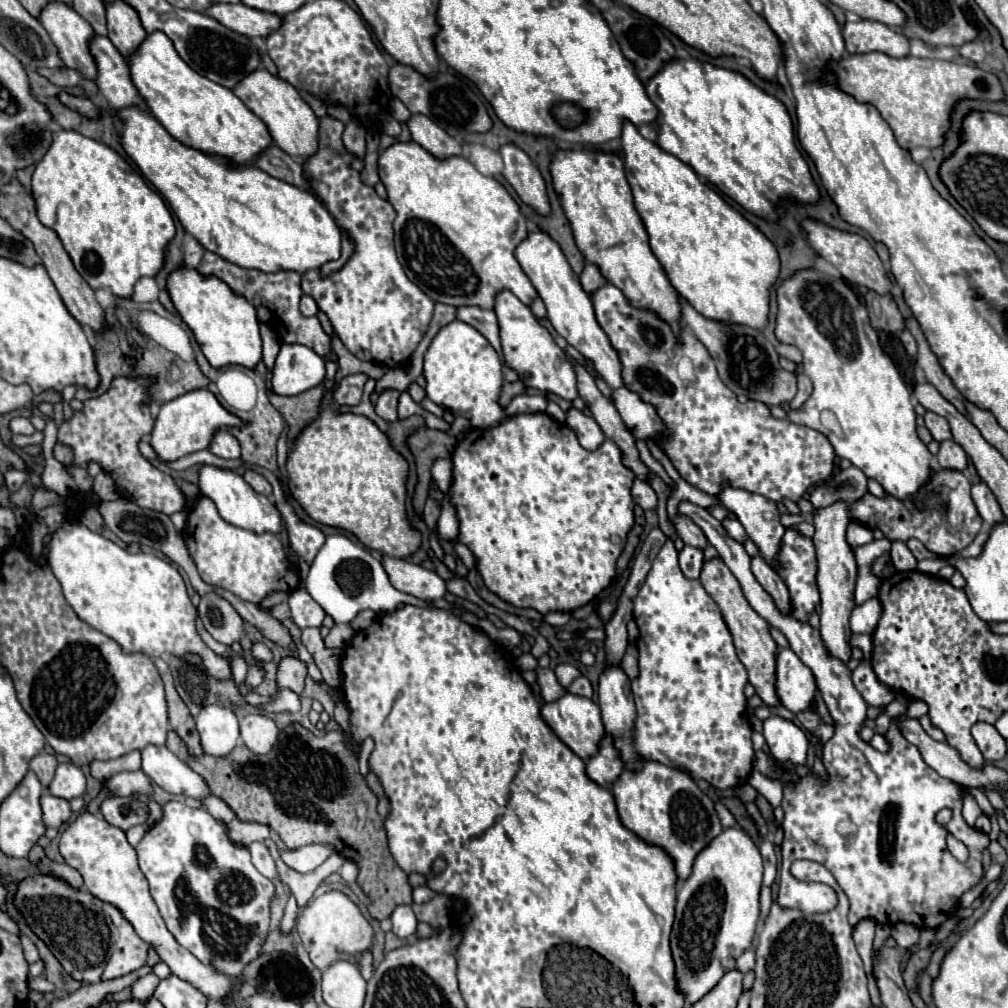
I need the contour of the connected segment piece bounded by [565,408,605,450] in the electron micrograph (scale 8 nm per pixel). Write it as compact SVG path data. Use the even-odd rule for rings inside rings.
M571 408L571 410L567 410L565 414L567 414L565 424L577 434L577 438L579 438L579 442L581 442L583 448L595 450L595 448L599 448L599 446L603 444L605 436L603 436L599 424L597 424L591 416L585 416L585 414L583 414L581 410L577 410L577 408Z

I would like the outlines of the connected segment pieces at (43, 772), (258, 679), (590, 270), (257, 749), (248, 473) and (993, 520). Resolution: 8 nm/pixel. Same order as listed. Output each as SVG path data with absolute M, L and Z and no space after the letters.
M37 754L31 762L29 762L29 768L37 774L39 782L43 784L43 788L49 788L51 780L53 780L53 772L57 770L57 760L53 754Z
M251 664L249 670L247 670L245 684L247 684L247 688L253 690L255 686L259 686L259 684L263 682L263 678L265 678L265 670L263 670L263 666L261 666L261 664Z
M587 264L587 266L585 266L583 274L579 276L579 282L581 282L583 290L585 290L589 296L593 296L593 292L595 292L597 288L601 288L601 286L607 284L607 280L599 274L599 268L593 266L593 264Z
M251 714L241 720L241 738L253 754L269 752L277 742L277 736L279 736L279 730L275 722L267 716Z
M245 470L245 474L243 474L243 478L247 480L247 484L255 490L255 492L259 492L259 494L265 494L265 496L271 496L271 484L265 480L265 476L261 476L259 472L255 472L255 470Z
M979 482L979 484L975 484L971 488L971 496L973 496L973 502L975 502L975 506L977 506L977 510L979 510L983 522L987 526L1001 524L1001 520L1005 520L1005 516L1003 516L999 504L997 504L993 492L983 482Z

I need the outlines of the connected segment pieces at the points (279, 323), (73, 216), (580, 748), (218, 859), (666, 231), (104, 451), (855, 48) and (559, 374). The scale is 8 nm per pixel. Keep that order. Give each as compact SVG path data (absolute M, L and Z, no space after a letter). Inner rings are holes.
M205 252L203 262L197 268L203 276L217 276L219 280L223 280L235 294L243 296L245 300L249 300L249 304L253 304L253 308L257 310L257 320L273 326L273 330L277 332L277 336L281 338L281 342L285 344L303 344L313 348L321 358L327 358L327 354L331 354L331 338L325 334L325 330L319 324L317 316L301 316L299 312L299 298L301 298L301 274L297 272L275 272L275 274L265 274L261 270L247 270L241 268L237 264L227 262L225 258L217 256L215 252Z
M71 130L53 134L53 144L33 172L33 198L37 218L55 230L75 270L93 288L109 288L119 298L131 298L133 286L143 276L155 276L165 264L165 248L175 236L175 222L163 198L145 182L145 178L127 164L113 148L81 136Z
M567 692L557 702L543 704L541 716L549 724L549 728L583 760L589 760L599 752L599 744L605 736L605 730L603 730L603 722L601 722L601 710L593 700Z
M173 800L163 806L163 818L141 838L135 850L139 858L139 868L149 882L151 896L157 902L159 912L169 932L175 936L175 940L183 948L187 948L193 956L197 956L197 960L217 968L217 972L225 972L225 976L229 976L229 980L233 980L237 988L243 988L245 986L243 970L249 962L253 962L261 954L261 946L265 944L265 938L269 934L271 900L275 898L273 882L255 870L255 866L251 864L249 848L235 844L227 834L227 826L215 820L203 808L191 808L191 806L185 806L183 802ZM199 846L203 846L205 852L209 854L209 864L205 866L197 862ZM179 880L185 884L187 892L193 896L193 902L195 902L195 908L185 916L185 920L183 920L183 906L179 904L175 896L175 882Z
M625 122L623 126L623 134L621 134L621 144L623 144L623 150L625 150L625 174L627 174L627 182L631 186L631 192L633 192L633 200L635 200L635 208L645 224L645 230L649 234L649 244L651 244L651 250L653 254L657 256L657 260L661 262L661 266L665 268L671 284L675 286L675 290L699 312L703 314L705 318L709 320L721 320L721 322L727 322L727 324L743 324L743 326L749 326L749 328L755 328L755 330L765 330L765 326L769 324L769 296L771 296L771 288L779 276L779 256L777 256L777 250L775 246L751 224L747 222L735 208L731 208L711 186L703 184L699 180L699 176L693 172L693 168L689 168L687 164L683 164L679 158L675 158L673 154L661 150L657 144L645 140L637 128L631 124L631 122Z
M115 378L109 392L99 398L87 400L81 412L75 412L69 422L63 422L59 426L57 442L69 444L73 448L77 466L85 468L89 460L101 464L101 468L115 480L121 494L135 500L137 506L171 516L185 508L185 494L179 490L175 480L169 478L169 474L163 474L161 470L151 466L137 448L141 436L153 430L145 386L145 380Z
M875 20L847 22L843 28L843 38L849 54L865 54L875 50L899 58L909 52L909 42L899 30Z
M501 292L495 302L495 314L499 318L501 330L501 346L505 364L511 366L521 382L529 388L537 388L541 392L555 392L565 400L575 400L577 396L577 376L573 376L573 364L565 360L565 352L555 344L551 334L537 322L533 312L511 292Z

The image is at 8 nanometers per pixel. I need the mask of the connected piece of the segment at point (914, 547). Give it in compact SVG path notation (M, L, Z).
M910 539L909 541L906 542L906 544L918 561L929 558L934 558L934 559L938 558L936 554L929 552L925 548L925 546L923 546L923 544L917 539Z

